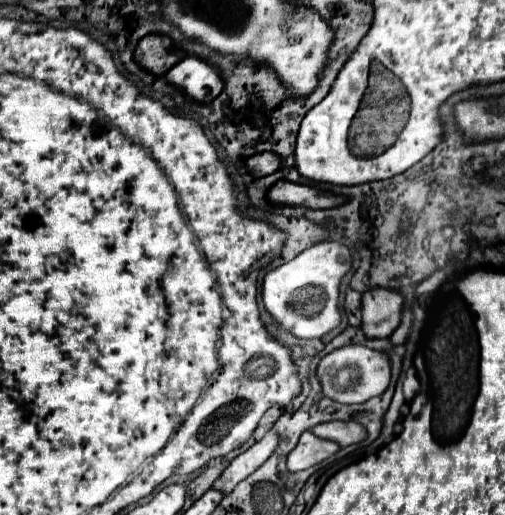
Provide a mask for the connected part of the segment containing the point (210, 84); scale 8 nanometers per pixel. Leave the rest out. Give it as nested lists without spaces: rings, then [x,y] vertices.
[[[186,56],[166,74],[166,80],[198,102],[212,102],[224,88],[220,70],[198,56]]]

